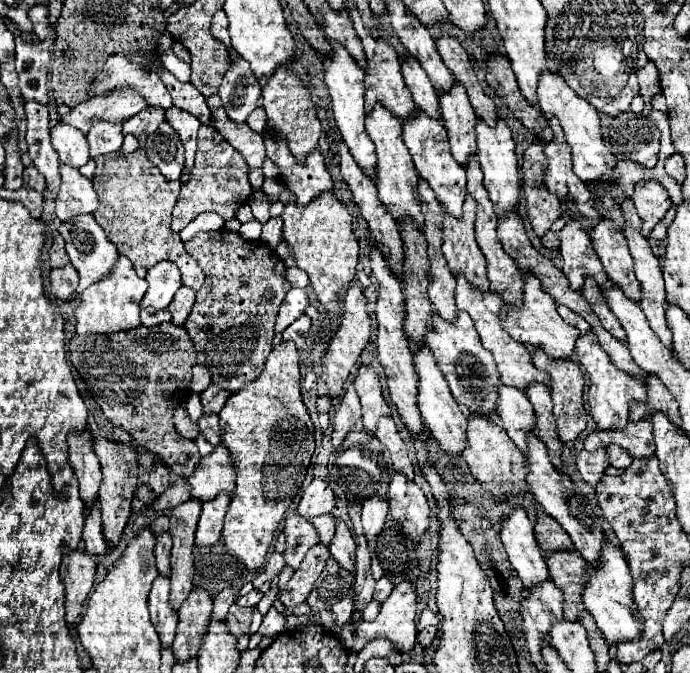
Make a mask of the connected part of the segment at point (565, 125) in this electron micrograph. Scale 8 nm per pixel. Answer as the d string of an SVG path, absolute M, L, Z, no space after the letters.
M542 71L538 79L538 105L542 113L550 111L560 119L560 125L566 133L566 141L572 147L572 163L574 163L574 173L584 181L598 181L598 179L612 179L610 171L616 165L614 155L604 147L602 133L600 133L600 117L598 111L582 99L574 89L570 89L564 81L562 75L552 73L552 71Z

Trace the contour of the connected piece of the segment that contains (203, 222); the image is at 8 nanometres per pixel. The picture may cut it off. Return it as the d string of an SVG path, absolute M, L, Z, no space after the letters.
M214 212L202 213L202 215L198 215L198 217L180 233L180 239L182 239L182 241L188 241L188 239L192 239L196 233L200 233L200 231L214 231L214 229L220 229L222 225L224 225L224 219L218 217L218 215L214 215Z

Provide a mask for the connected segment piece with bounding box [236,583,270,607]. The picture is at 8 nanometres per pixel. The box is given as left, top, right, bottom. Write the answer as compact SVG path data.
M264 583L260 589L252 589L248 595L240 597L236 603L238 603L240 607L256 607L258 601L262 599L262 595L264 595L268 589L270 589L270 583Z

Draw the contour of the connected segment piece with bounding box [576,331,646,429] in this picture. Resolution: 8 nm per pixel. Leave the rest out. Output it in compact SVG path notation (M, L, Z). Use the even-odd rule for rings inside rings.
M592 331L584 333L576 341L576 355L580 365L586 369L590 377L590 387L588 387L588 405L590 405L590 415L596 421L598 429L616 429L624 427L628 421L628 409L630 401L646 401L646 383L638 383L634 375L626 375L626 371L618 371L614 363L610 363L610 357L602 351L596 335Z

